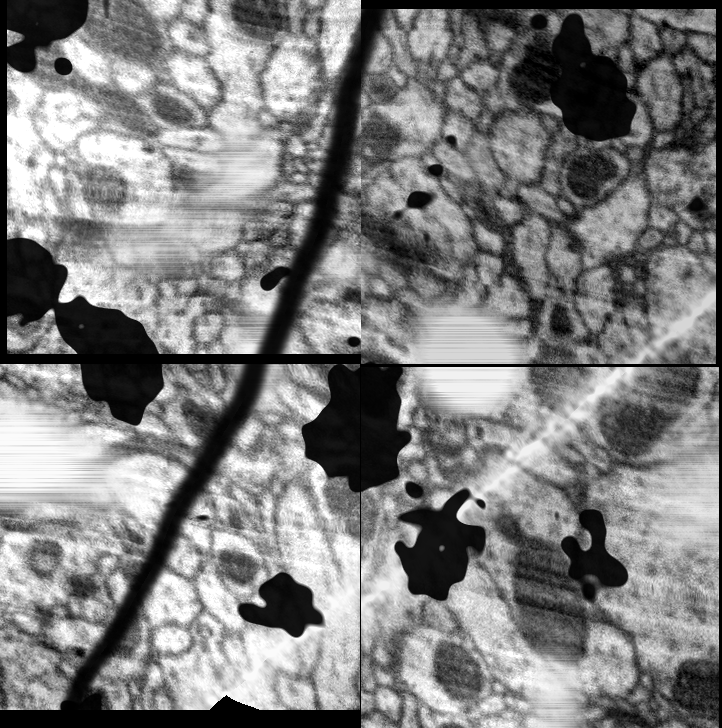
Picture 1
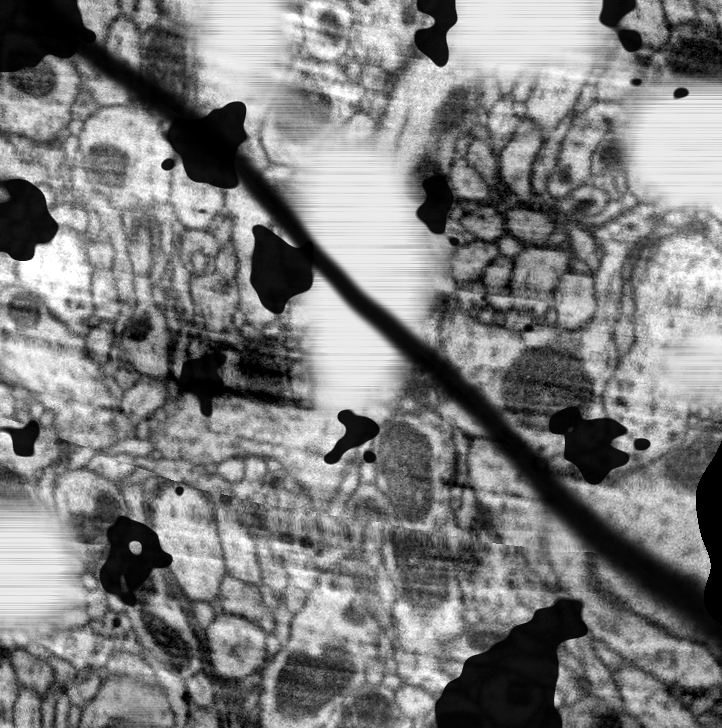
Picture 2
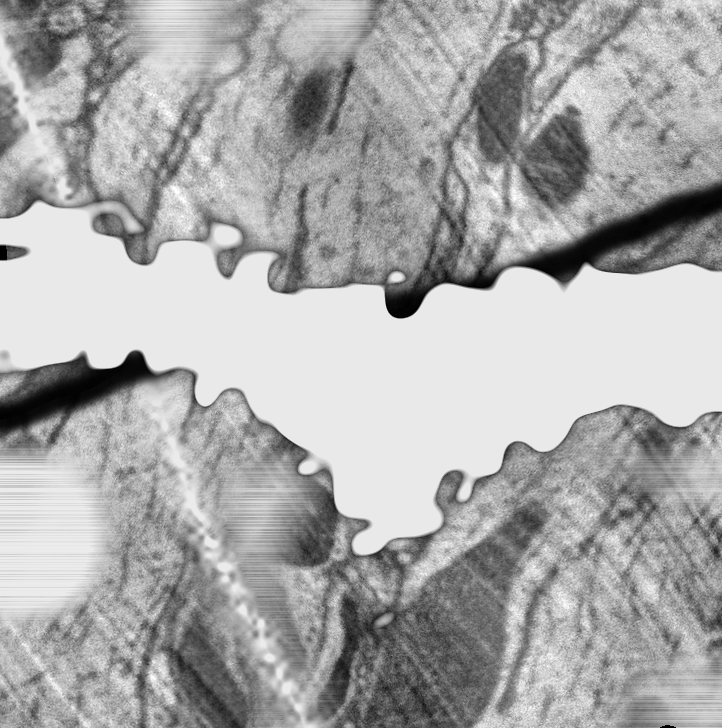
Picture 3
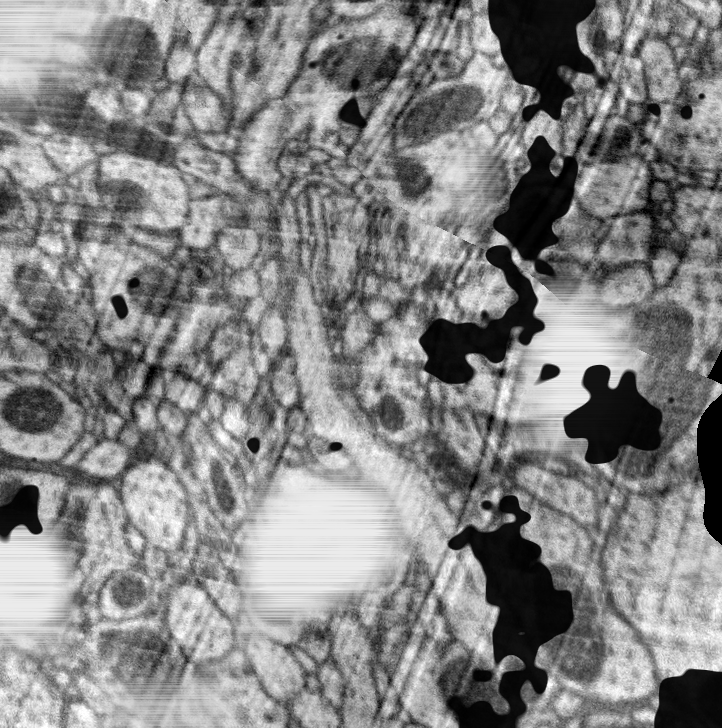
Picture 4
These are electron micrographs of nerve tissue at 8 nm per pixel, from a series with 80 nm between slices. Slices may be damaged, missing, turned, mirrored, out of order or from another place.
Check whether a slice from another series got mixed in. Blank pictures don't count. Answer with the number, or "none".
3

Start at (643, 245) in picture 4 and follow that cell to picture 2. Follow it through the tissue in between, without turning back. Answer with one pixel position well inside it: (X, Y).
(574, 296)

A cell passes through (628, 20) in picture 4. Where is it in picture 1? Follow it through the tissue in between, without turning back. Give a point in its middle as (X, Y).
(646, 44)

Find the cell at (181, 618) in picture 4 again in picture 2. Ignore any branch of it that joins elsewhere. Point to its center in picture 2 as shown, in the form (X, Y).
(237, 646)

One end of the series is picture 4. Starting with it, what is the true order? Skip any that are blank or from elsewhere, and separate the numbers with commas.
4, 1, 2

